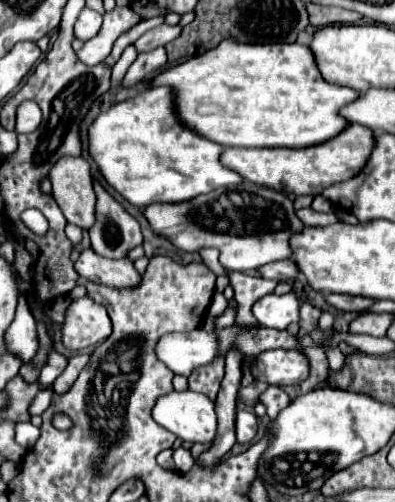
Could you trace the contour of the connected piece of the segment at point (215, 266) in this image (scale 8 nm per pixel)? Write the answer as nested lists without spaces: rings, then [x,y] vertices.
[[[201,248],[199,254],[201,254],[203,262],[205,262],[205,264],[207,264],[207,266],[217,274],[217,276],[225,274],[225,268],[219,264],[219,254],[217,254],[215,248]]]

